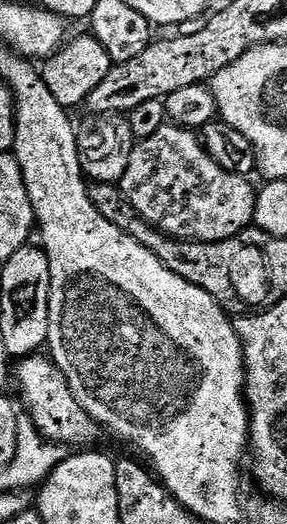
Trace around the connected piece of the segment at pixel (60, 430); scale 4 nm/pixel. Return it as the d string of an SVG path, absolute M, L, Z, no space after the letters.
M35 354L25 357L19 364L18 384L22 398L26 404L26 413L35 424L35 428L49 442L86 448L99 440L104 434L100 424L79 403L76 402L64 378L63 371L44 354Z

